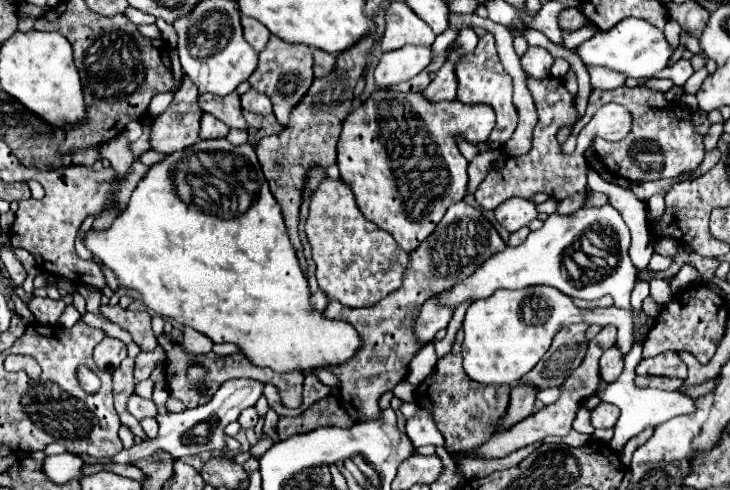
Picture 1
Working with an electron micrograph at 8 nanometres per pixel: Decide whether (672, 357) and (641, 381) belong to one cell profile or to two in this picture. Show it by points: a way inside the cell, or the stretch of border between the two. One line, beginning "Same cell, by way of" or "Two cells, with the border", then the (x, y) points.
Two cells, with the border (637, 375), (669, 376), (680, 377), (684, 379)

